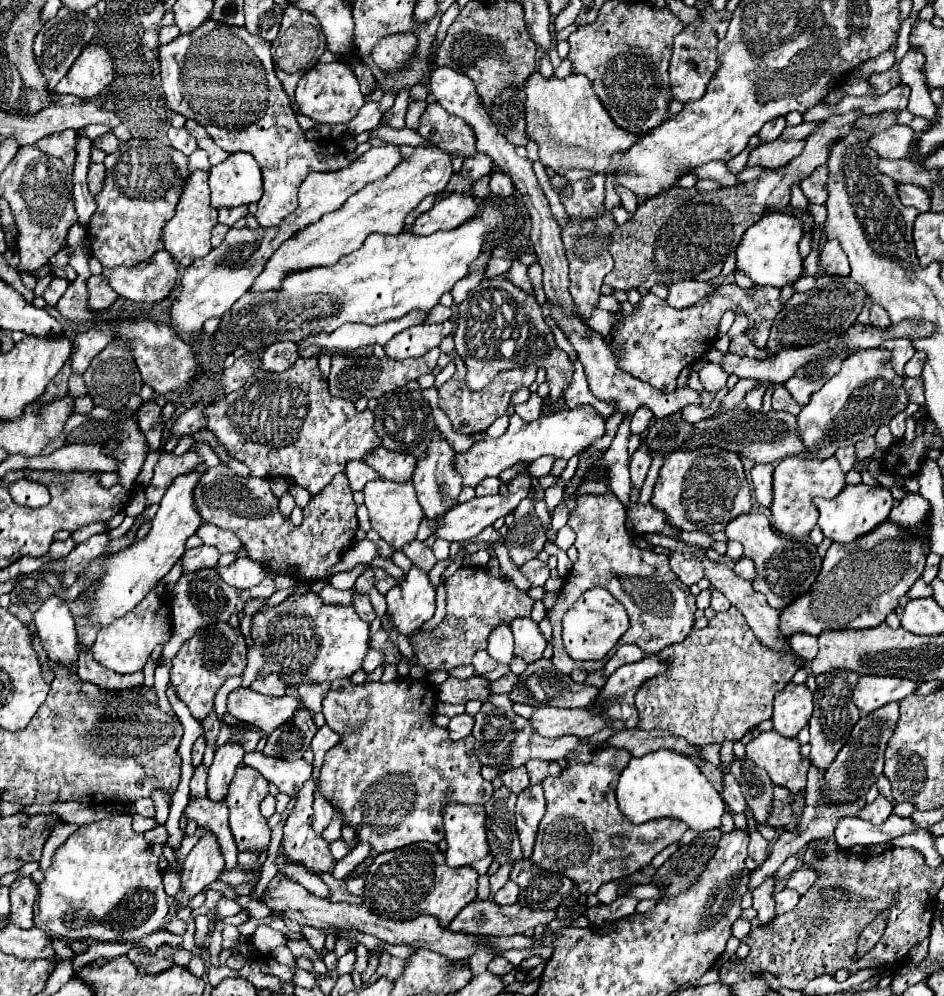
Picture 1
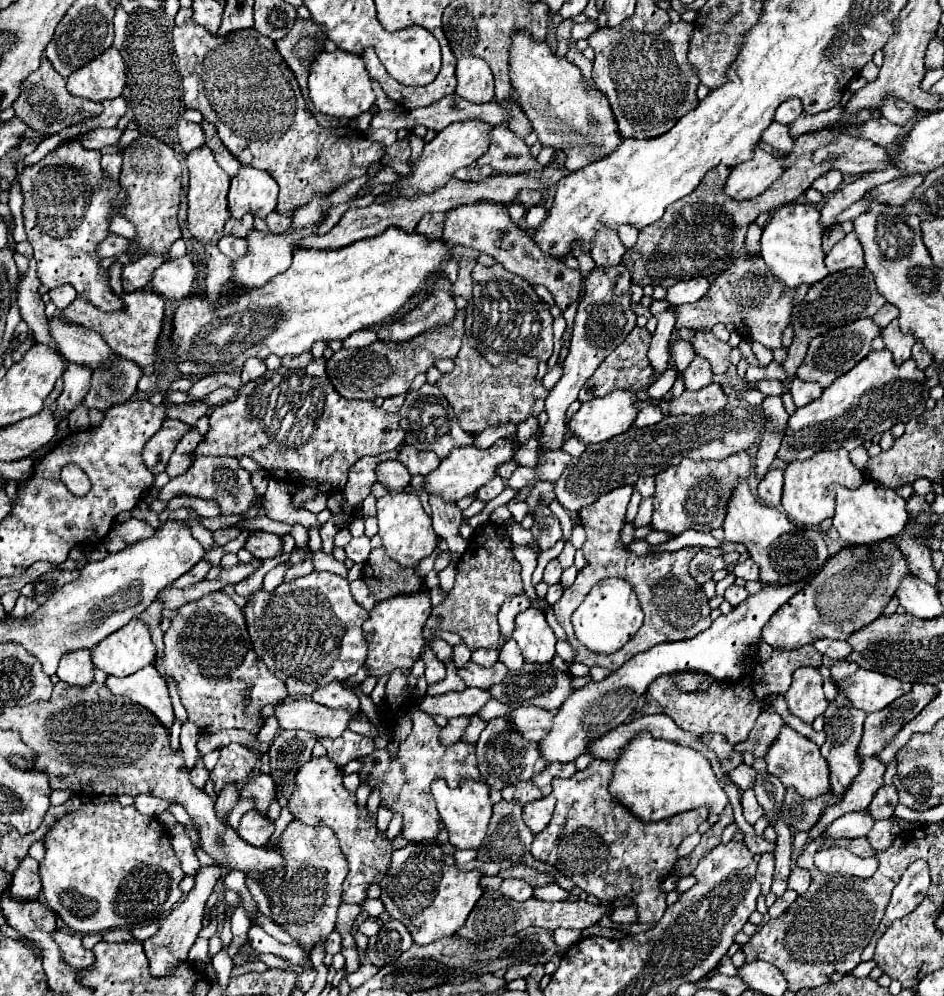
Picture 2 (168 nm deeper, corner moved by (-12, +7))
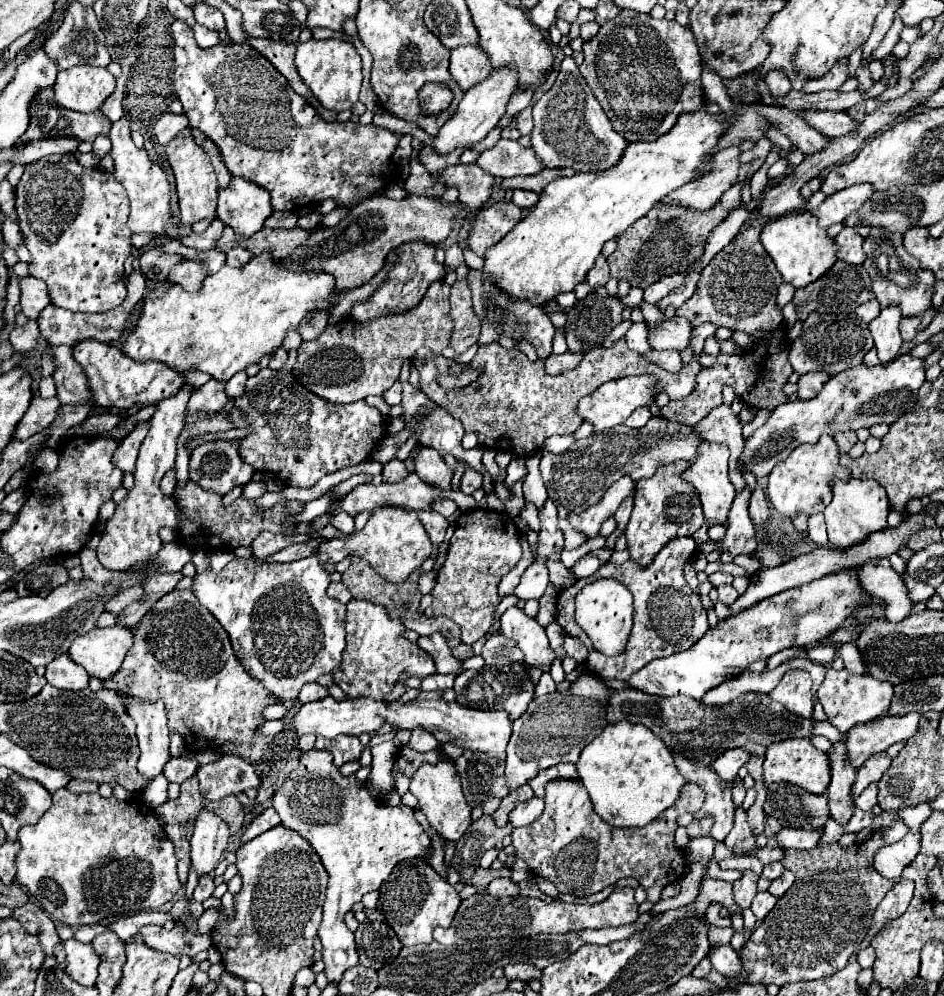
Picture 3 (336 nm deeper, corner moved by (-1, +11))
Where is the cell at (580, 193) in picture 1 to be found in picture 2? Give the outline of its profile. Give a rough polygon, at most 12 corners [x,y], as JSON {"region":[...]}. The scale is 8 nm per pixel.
{"region":[[601,229],[591,247],[597,267],[621,263],[617,233]]}

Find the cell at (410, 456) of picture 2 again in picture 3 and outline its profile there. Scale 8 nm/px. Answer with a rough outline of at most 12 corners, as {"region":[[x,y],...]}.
{"region":[[418,447],[414,471],[450,489],[452,471],[432,447]]}

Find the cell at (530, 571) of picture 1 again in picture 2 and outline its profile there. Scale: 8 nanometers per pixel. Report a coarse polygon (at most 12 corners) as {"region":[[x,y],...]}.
{"region":[[551,559],[545,567],[543,581],[555,585],[561,579],[561,569],[557,559]]}

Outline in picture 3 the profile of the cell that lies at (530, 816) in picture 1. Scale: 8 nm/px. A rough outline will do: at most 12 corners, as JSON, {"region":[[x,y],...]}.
{"region":[[532,797],[510,813],[514,827],[536,821],[544,811],[544,799]]}

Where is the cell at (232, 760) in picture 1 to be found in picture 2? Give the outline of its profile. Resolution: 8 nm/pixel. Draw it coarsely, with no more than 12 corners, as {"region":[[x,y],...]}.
{"region":[[227,785],[215,801],[215,815],[227,825],[227,815],[239,795],[237,785]]}

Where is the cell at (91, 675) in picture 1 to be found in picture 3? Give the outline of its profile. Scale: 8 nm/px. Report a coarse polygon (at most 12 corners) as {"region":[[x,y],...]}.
{"region":[[120,695],[136,721],[138,771],[156,777],[170,759],[164,701]]}

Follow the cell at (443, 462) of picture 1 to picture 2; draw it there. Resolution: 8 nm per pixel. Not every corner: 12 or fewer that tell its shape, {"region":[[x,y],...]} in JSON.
{"region":[[429,497],[435,533],[451,553],[461,555],[467,541],[459,535],[463,521],[457,505]]}

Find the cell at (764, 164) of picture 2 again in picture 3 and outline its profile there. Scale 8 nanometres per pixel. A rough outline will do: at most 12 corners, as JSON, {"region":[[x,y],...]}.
{"region":[[740,147],[716,153],[714,169],[664,203],[706,211],[736,183]]}

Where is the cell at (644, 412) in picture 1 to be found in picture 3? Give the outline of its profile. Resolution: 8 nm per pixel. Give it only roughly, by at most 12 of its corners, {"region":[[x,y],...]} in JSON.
{"region":[[638,409],[626,419],[628,427],[644,427],[652,413]]}

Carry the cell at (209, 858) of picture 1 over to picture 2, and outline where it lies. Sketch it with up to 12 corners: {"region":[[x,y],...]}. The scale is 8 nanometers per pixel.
{"region":[[201,867],[195,887],[143,941],[153,977],[187,963],[221,867]]}

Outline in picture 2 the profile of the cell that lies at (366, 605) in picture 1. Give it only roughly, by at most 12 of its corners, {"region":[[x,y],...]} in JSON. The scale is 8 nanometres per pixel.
{"region":[[361,579],[351,583],[351,595],[363,609],[375,607],[375,597]]}

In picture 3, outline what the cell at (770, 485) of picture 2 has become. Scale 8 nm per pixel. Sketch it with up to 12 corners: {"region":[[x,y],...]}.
{"region":[[760,485],[750,497],[750,517],[756,527],[770,519],[770,505]]}

